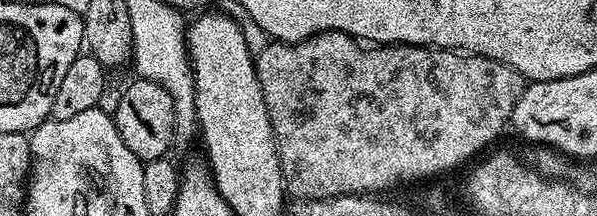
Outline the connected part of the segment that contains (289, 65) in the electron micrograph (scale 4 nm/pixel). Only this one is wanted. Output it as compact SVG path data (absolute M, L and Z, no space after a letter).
M317 32L315 36L309 36L307 40L301 40L295 44L283 44L281 42L267 43L266 49L257 53L254 61L254 69L258 75L260 82L260 90L264 94L264 106L268 106L268 118L272 122L272 130L274 137L278 143L278 157L280 158L280 166L282 167L282 179L284 181L284 188L287 193L291 192L291 197L294 200L329 200L332 196L356 196L359 194L382 194L385 188L394 188L397 184L410 184L413 180L420 180L416 182L426 182L431 178L429 176L438 176L441 172L450 172L453 168L461 166L465 160L473 161L479 154L485 153L491 147L490 143L497 138L502 132L502 127L511 123L514 107L520 98L524 87L524 78L516 70L512 70L512 66L508 66L504 62L496 62L492 58L484 58L477 54L468 52L460 52L453 48L432 48L423 46L421 44L384 44L381 46L367 46L365 43L359 42L354 37L344 34L343 32Z

